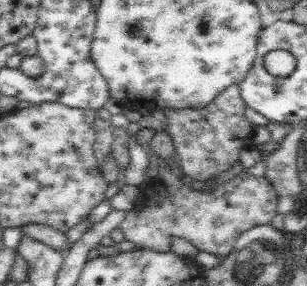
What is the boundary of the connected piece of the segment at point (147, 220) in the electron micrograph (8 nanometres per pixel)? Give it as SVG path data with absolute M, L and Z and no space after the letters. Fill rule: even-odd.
M167 131L156 132L151 141L148 142L148 146L159 158L158 171L152 180L154 197L151 203L144 203L140 190L140 201L130 211L126 211L125 218L120 224L126 240L133 242L139 249L167 252L171 248L171 238L177 236L177 238L185 238L191 242L199 251L210 252L223 258L233 250L240 234L253 226L269 225L278 213L278 195L267 177L250 176L246 171L243 171L241 175L235 175L231 180L218 184L212 190L198 191L181 179L184 173L179 165L179 160L177 160L177 154L175 154L172 136Z

